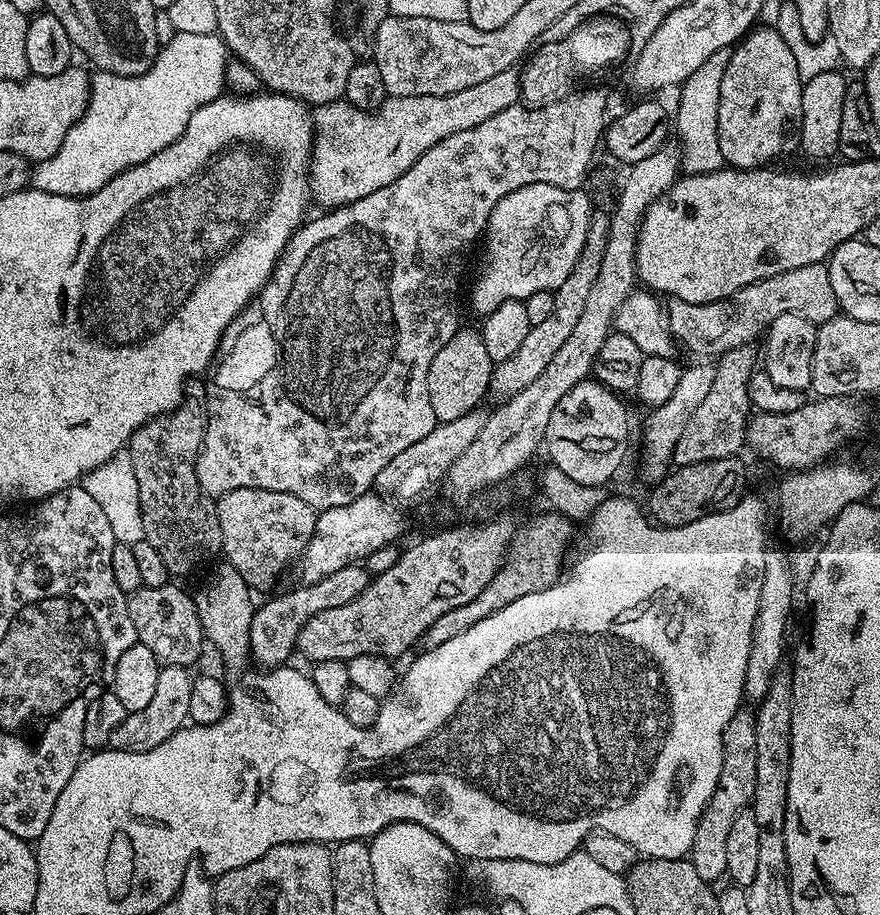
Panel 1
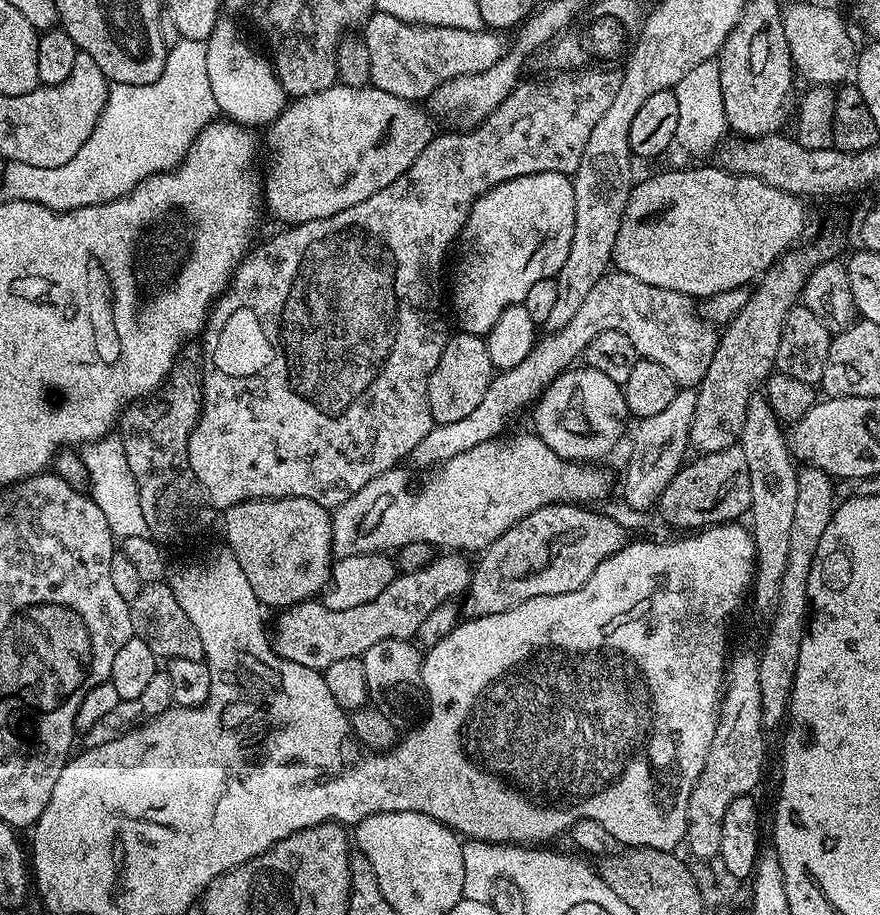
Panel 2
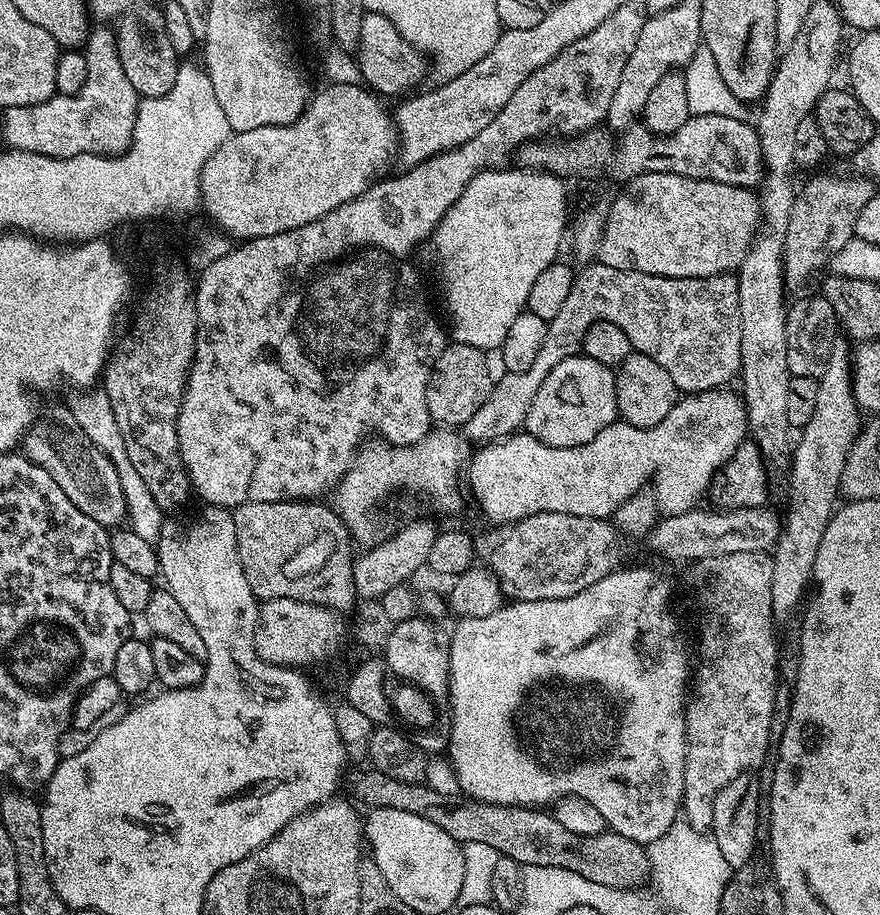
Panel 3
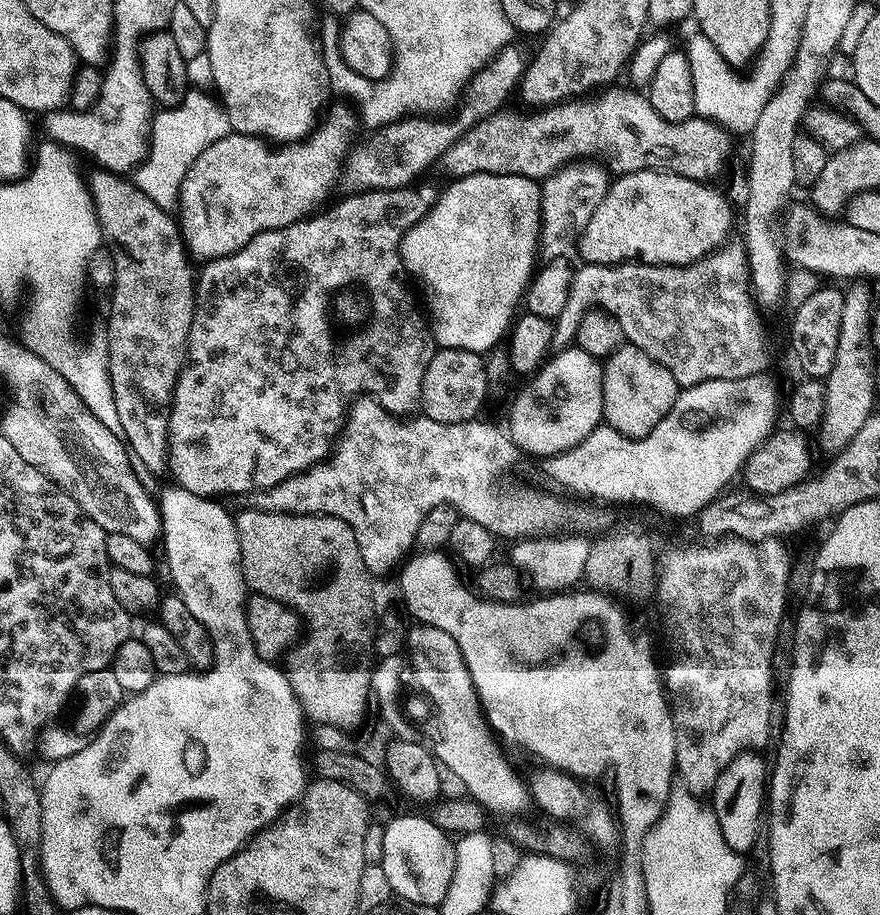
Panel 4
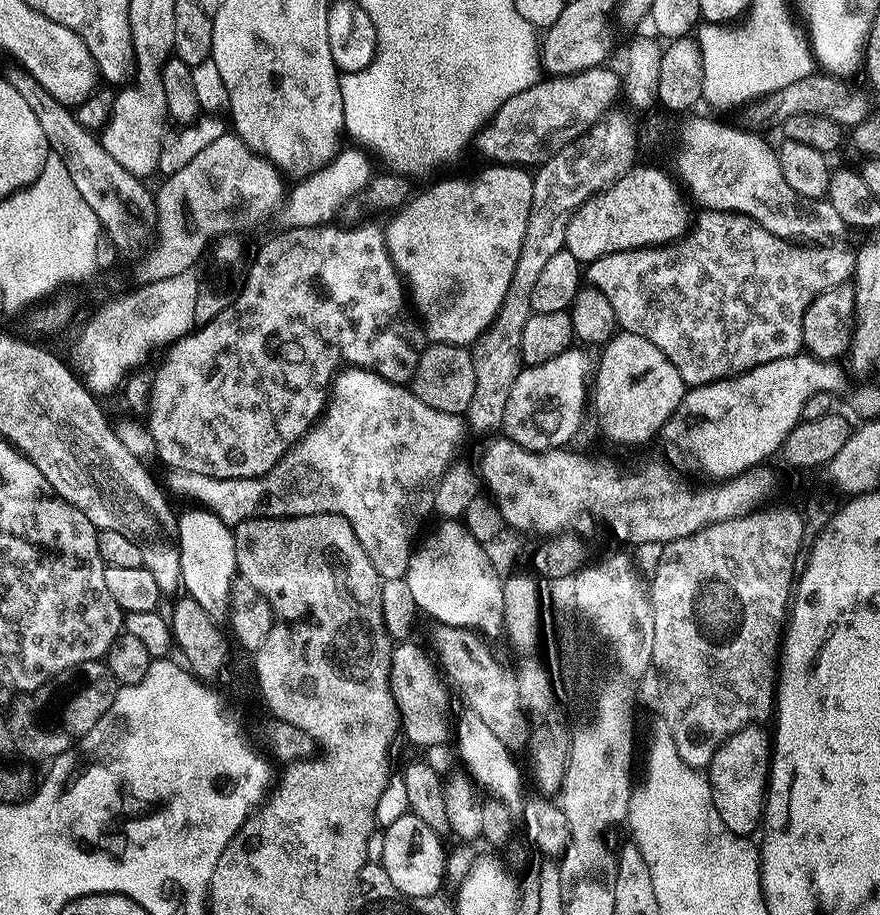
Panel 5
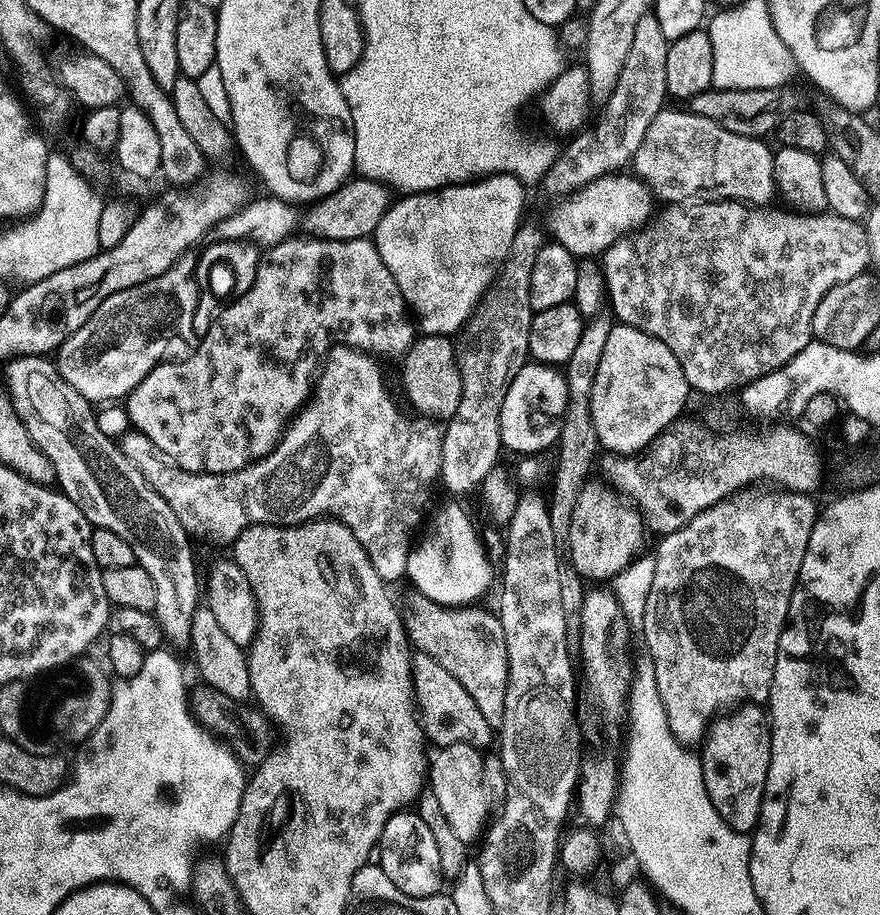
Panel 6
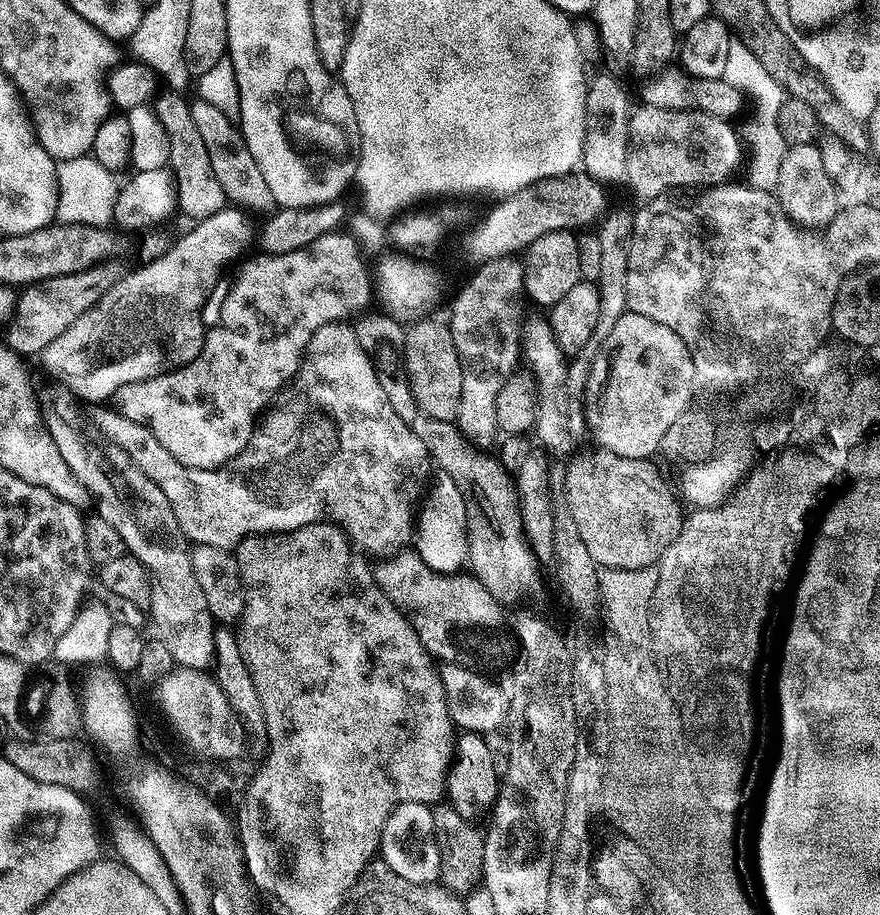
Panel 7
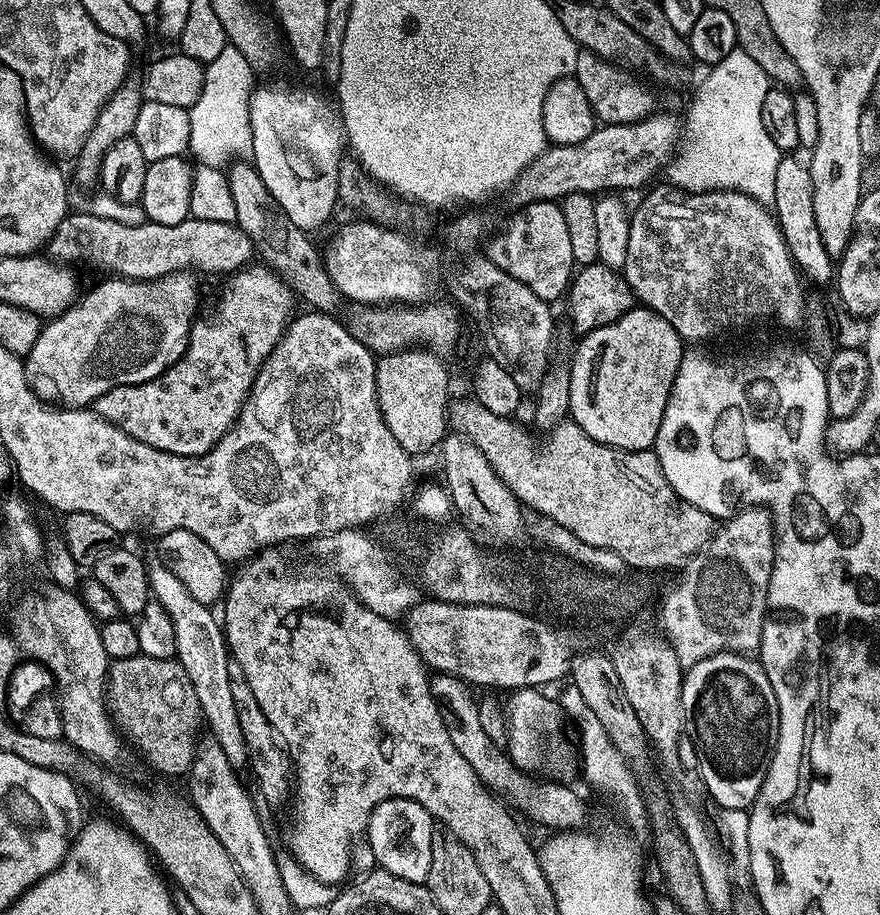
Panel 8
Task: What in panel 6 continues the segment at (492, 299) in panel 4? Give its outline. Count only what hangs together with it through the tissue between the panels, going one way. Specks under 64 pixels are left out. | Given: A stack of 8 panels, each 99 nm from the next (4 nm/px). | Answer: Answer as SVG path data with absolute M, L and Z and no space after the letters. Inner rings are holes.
M497 174L494 176L485 176L475 181L476 187L476 201L472 204L472 220L476 223L476 232L480 236L484 236L484 252L455 252L452 249L452 192L451 187L438 188L434 192L414 192L411 194L404 194L399 197L400 201L393 203L382 218L382 222L378 222L376 231L374 233L374 243L378 254L382 258L382 262L386 266L386 270L390 270L390 274L394 278L394 282L398 282L398 290L402 294L404 303L408 305L411 315L414 317L415 323L418 325L419 331L425 336L447 336L449 338L455 337L456 333L463 327L465 321L471 316L473 308L479 303L481 297L487 291L489 285L496 279L496 273L500 270L500 265L503 264L504 259L508 257L510 250L510 242L514 242L514 234L522 226L522 219L520 215L524 212L524 191L525 185L516 176L506 176Z

